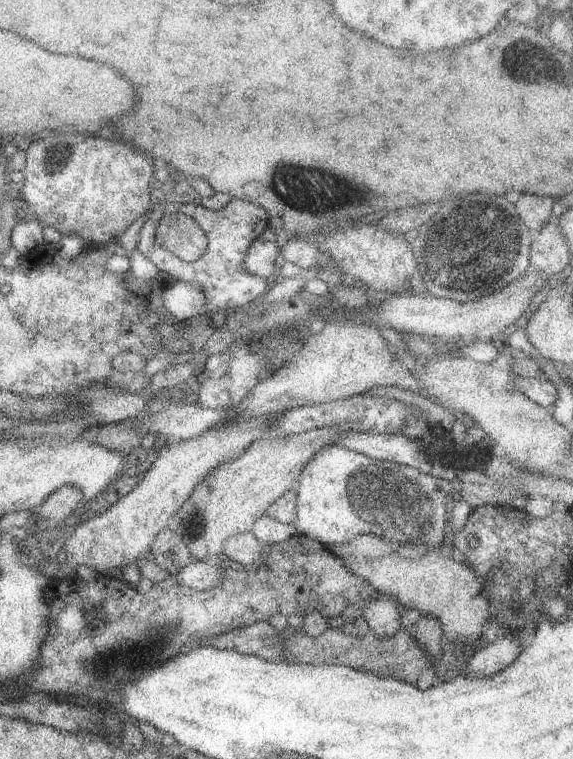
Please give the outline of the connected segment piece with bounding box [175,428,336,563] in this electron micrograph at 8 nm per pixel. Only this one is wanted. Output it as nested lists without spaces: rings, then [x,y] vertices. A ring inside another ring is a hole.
[[[324,428],[292,438],[288,436],[276,440],[258,440],[250,444],[242,458],[214,470],[175,515],[175,531],[182,538],[189,555],[196,558],[196,561],[221,562],[224,540],[234,534],[251,532],[256,520],[263,518],[272,503],[292,488],[294,480],[298,474],[302,474],[312,454],[330,444],[330,438],[334,434],[336,428]],[[228,502],[232,502],[230,509],[226,506]]]

